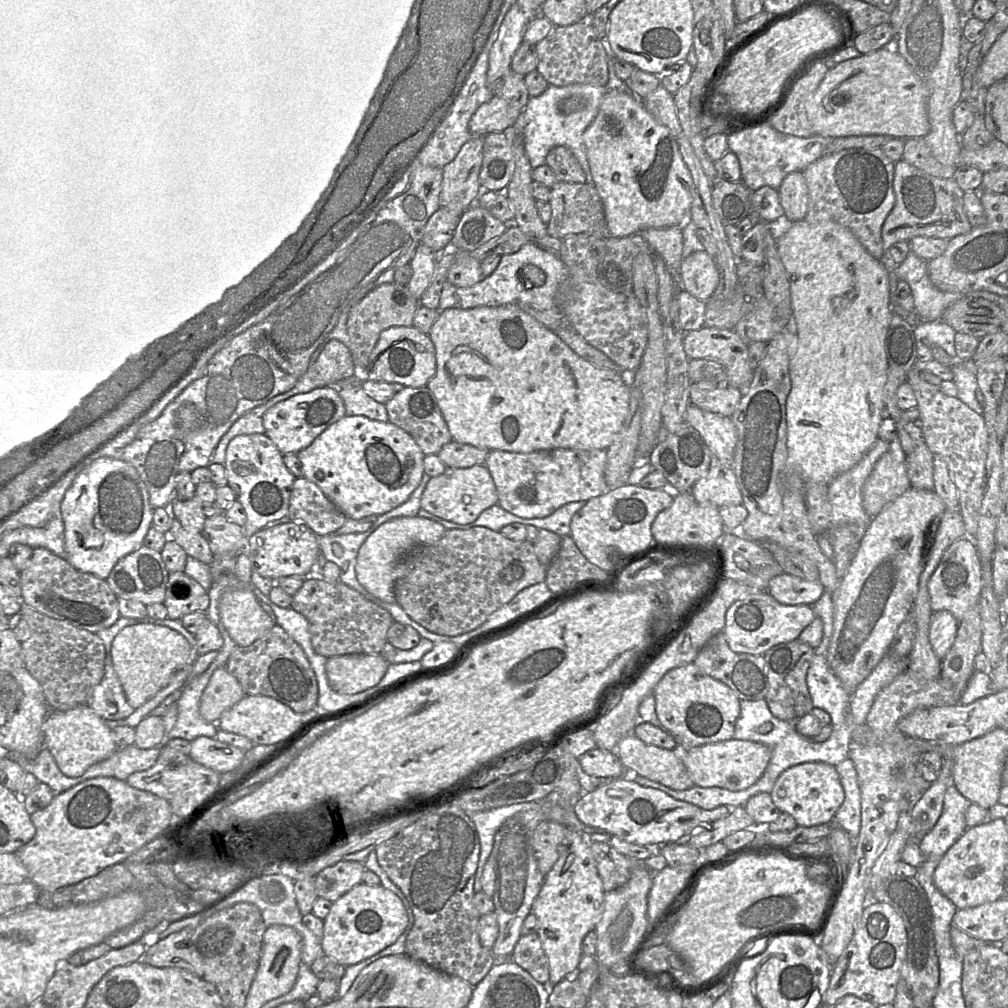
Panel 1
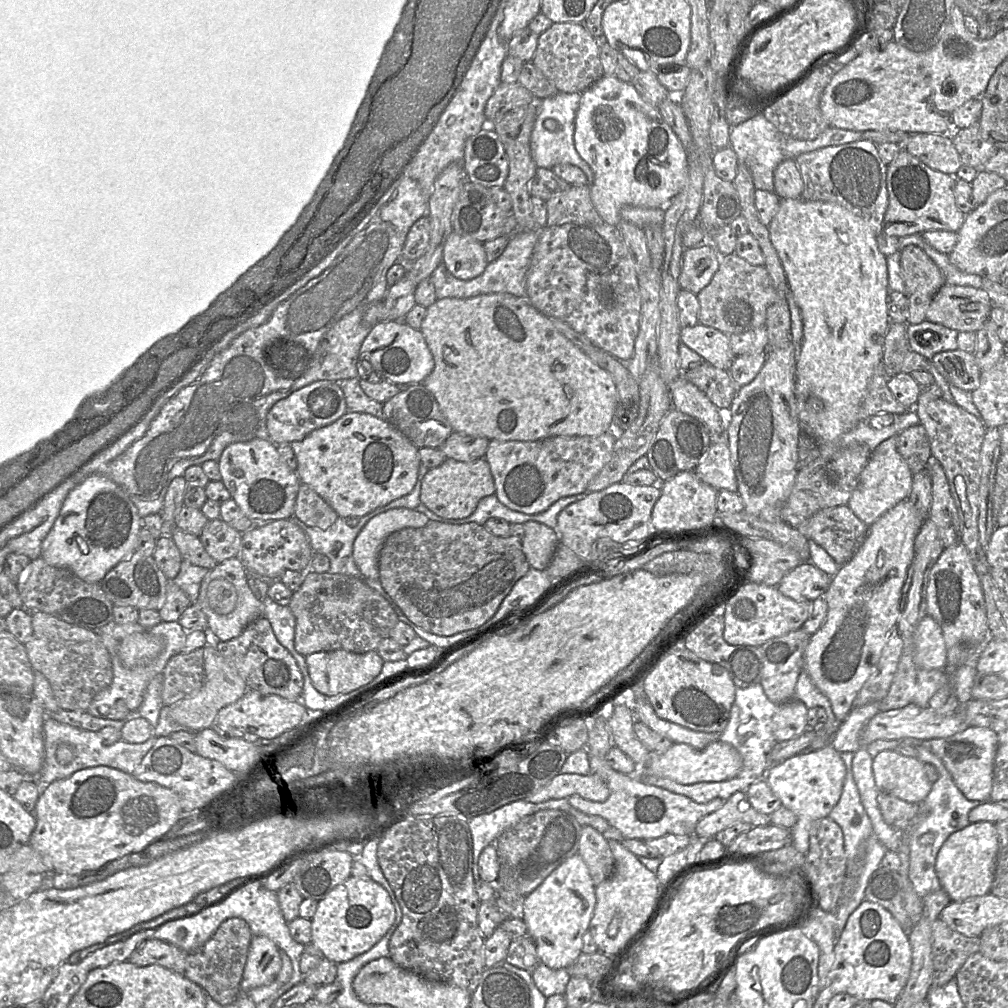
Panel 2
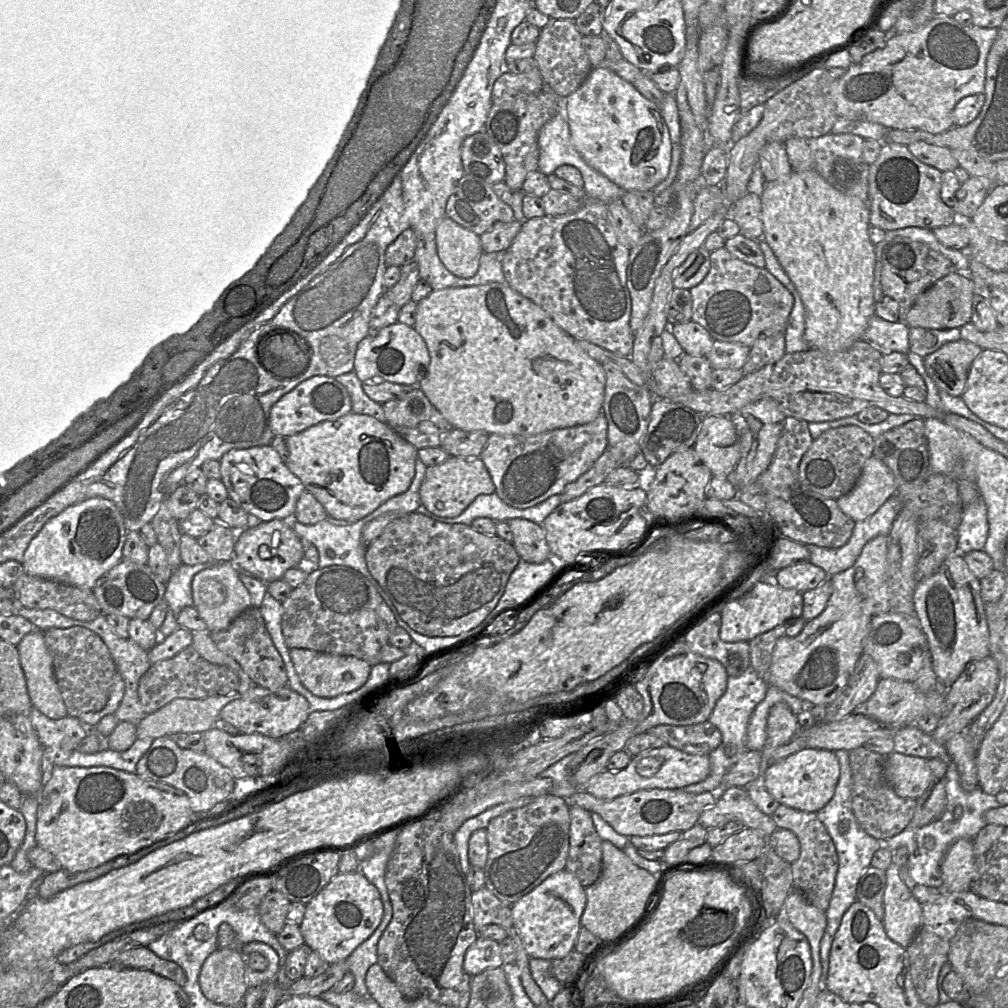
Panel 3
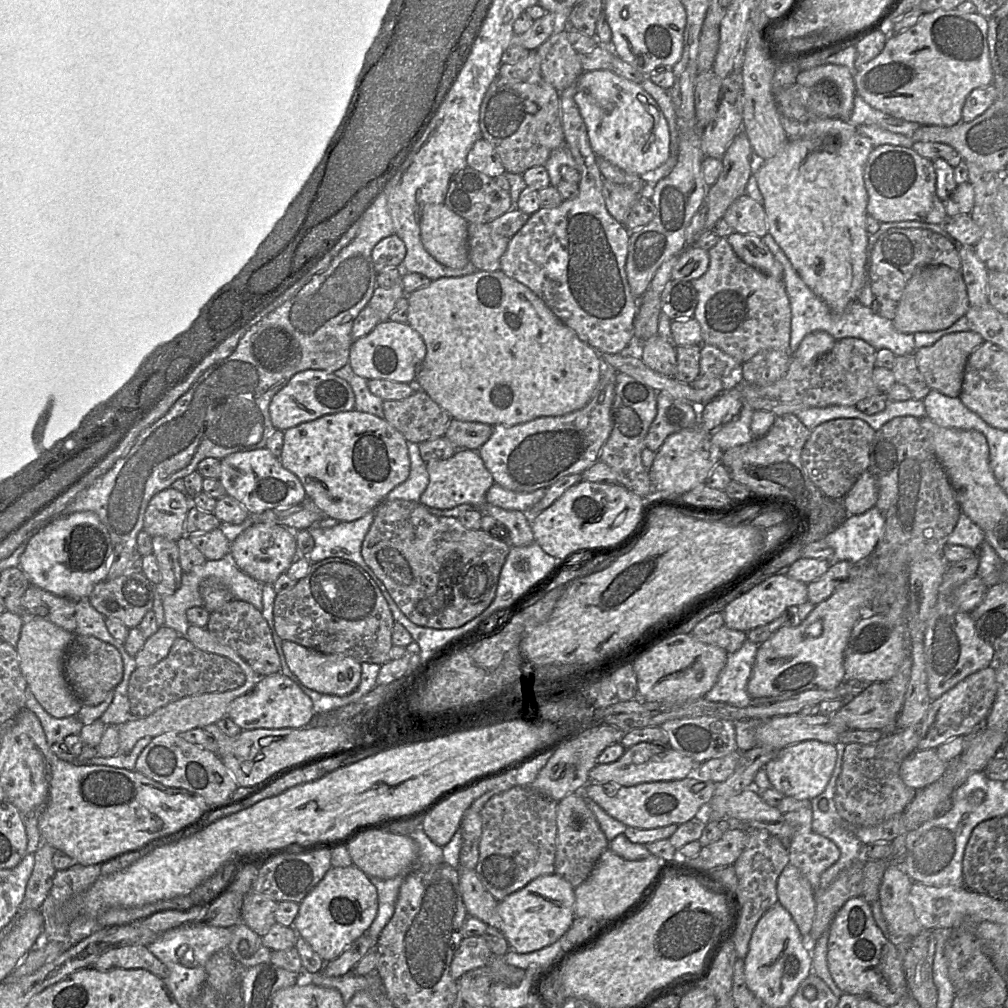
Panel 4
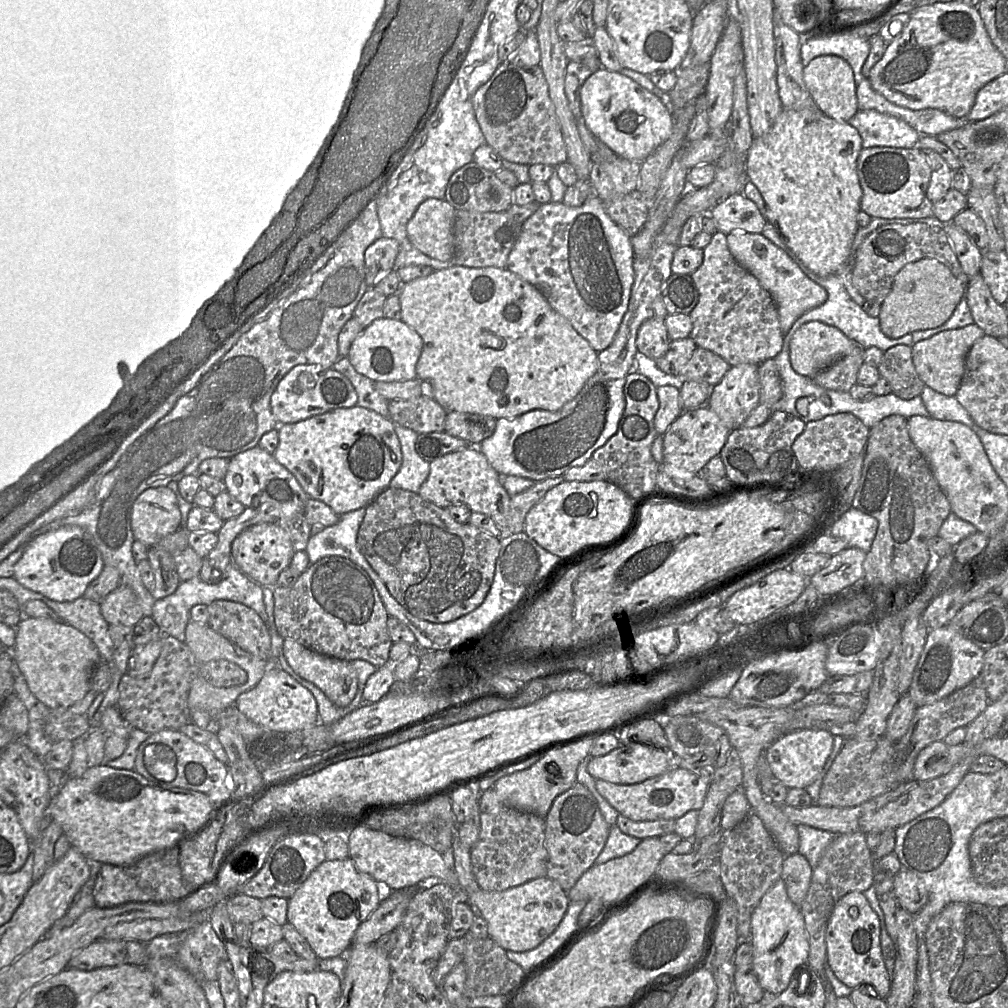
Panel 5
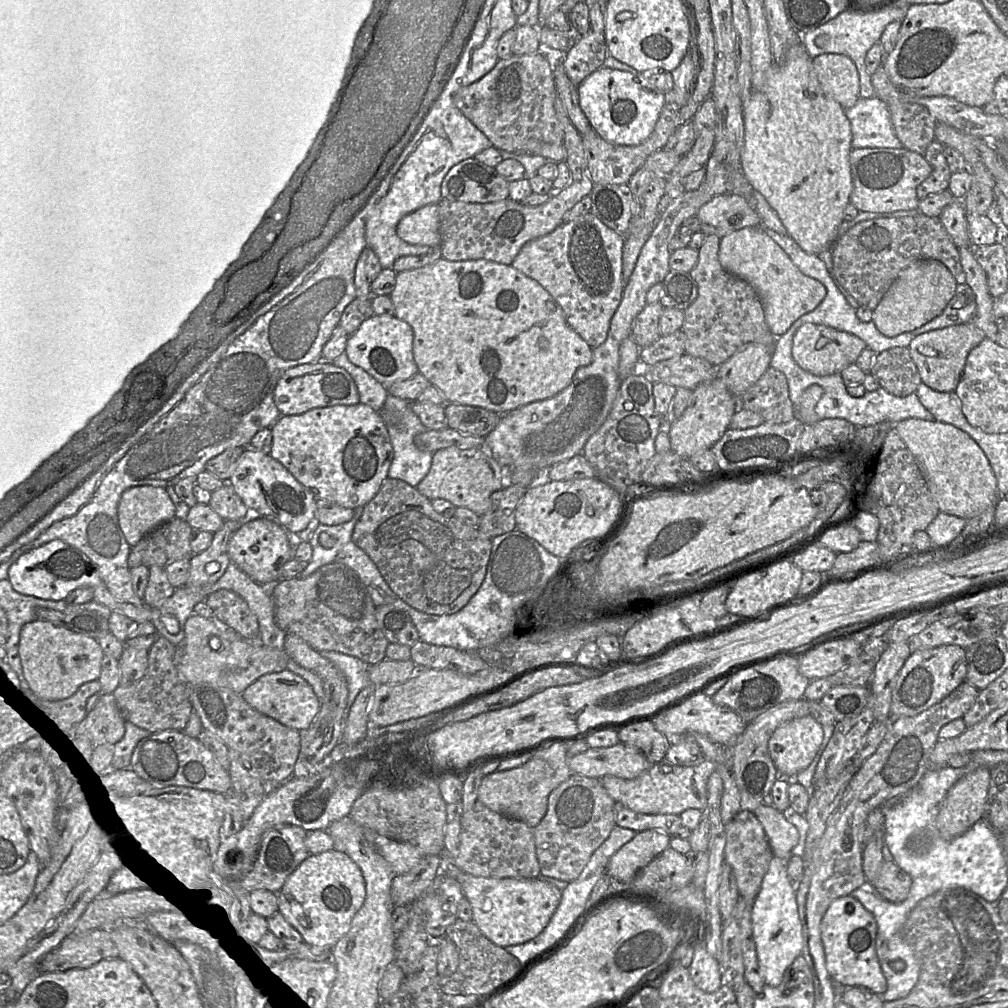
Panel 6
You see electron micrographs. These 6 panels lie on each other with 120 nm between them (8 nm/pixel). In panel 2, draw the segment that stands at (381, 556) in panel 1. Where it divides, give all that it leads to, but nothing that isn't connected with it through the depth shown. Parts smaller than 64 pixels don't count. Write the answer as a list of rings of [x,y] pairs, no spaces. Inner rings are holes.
[[[396,508],[368,521],[353,545],[353,559],[362,575],[372,580],[379,580],[378,557],[386,538],[404,528],[422,528],[429,520],[416,509]]]

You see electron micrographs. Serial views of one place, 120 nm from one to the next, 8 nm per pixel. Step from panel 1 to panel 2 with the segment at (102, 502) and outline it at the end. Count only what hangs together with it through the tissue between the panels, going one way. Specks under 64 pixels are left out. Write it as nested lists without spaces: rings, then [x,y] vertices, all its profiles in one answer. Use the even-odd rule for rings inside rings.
[[[91,475],[66,497],[52,529],[43,541],[41,558],[51,566],[71,571],[85,582],[98,584],[106,573],[135,551],[142,522],[136,506],[120,486],[103,475]]]

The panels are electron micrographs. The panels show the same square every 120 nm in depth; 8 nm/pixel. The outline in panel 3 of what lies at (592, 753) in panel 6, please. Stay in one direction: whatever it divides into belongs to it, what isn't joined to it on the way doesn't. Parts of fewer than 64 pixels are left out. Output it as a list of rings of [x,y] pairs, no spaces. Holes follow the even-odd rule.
[[[669,745],[645,750],[632,756],[629,764],[622,770],[605,770],[598,773],[581,786],[578,791],[585,791],[597,798],[612,800],[616,797],[633,793],[641,789],[682,789],[701,782],[710,774],[708,755],[688,754]]]

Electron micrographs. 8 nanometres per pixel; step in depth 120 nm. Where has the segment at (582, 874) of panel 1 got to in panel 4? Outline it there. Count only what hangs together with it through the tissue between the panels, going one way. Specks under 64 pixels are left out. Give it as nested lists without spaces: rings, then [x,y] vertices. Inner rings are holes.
[[[555,873],[539,876],[522,889],[498,901],[497,911],[502,920],[502,934],[510,950],[526,954],[558,941],[573,923],[574,904],[574,887]]]

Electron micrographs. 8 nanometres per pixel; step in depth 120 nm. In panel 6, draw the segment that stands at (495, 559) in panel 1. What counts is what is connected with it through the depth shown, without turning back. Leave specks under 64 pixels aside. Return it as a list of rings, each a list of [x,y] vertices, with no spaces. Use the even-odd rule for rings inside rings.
[[[387,477],[374,497],[363,506],[361,517],[356,522],[352,532],[353,542],[361,548],[375,563],[382,577],[391,590],[411,607],[432,615],[454,614],[462,610],[480,589],[487,572],[492,551],[492,539],[482,533],[479,528],[473,528],[458,520],[456,517],[446,518],[436,512],[431,500],[418,492],[417,488],[400,479]]]

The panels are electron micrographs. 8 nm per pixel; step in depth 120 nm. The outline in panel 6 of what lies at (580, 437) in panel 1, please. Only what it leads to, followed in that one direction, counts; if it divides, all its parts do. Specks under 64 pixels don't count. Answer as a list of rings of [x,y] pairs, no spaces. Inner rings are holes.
[[[441,257],[430,265],[397,273],[394,289],[389,296],[394,305],[394,316],[408,323],[413,330],[413,357],[418,372],[442,393],[446,403],[480,407],[499,415],[506,414],[530,403],[557,395],[571,383],[580,367],[592,362],[592,348],[567,324],[562,309],[551,295],[537,281],[511,265],[487,260],[448,261]]]

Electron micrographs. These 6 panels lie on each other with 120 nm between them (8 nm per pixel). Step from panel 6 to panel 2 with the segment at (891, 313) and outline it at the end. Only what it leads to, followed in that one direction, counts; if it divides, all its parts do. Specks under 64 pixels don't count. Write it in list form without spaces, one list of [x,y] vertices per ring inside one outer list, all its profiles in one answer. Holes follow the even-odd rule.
[[[943,284],[934,295],[925,320],[958,332],[976,332],[989,320],[992,307],[982,288]]]

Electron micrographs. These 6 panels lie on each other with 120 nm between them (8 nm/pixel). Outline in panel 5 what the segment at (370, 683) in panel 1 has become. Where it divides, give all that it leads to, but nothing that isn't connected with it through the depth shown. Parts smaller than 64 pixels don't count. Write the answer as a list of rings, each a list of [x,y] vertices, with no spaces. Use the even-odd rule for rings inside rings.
[[[284,638],[283,653],[291,668],[300,677],[317,686],[336,706],[345,707],[355,697],[358,678],[355,669],[349,661],[319,654],[290,638]]]

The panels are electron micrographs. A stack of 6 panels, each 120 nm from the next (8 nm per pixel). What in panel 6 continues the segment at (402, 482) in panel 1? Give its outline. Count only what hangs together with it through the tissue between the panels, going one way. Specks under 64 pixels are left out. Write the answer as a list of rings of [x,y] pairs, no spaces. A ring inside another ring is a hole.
[[[357,403],[314,408],[300,415],[280,415],[272,431],[270,456],[279,461],[316,499],[342,507],[363,507],[377,493],[393,459],[381,411]]]

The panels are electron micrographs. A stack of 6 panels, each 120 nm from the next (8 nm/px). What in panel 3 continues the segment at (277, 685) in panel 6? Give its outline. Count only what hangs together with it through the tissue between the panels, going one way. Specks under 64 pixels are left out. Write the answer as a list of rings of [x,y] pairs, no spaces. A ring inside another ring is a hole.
[[[253,684],[242,698],[225,705],[219,718],[232,724],[243,734],[258,733],[271,738],[280,738],[297,730],[309,714],[309,702],[290,687],[267,689]]]

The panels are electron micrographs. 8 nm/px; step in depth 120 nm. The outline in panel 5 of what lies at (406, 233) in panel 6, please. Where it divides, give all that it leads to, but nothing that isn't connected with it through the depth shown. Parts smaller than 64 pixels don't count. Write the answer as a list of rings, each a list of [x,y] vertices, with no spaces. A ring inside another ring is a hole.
[[[427,199],[407,223],[407,236],[428,257],[451,261],[455,257],[454,222],[455,209],[445,199]]]

